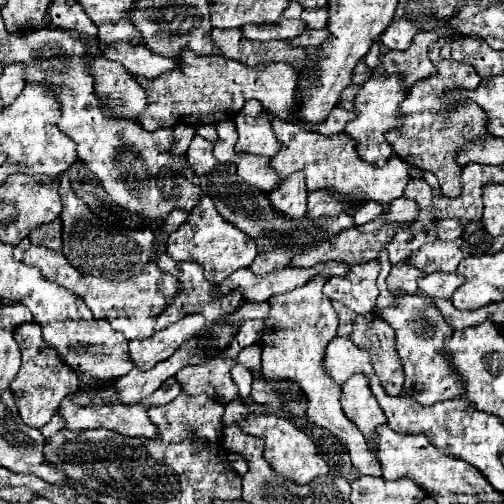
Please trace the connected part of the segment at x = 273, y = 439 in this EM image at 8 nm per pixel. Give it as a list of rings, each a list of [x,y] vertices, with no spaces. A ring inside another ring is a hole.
[[[240,398],[226,404],[226,412],[224,412],[222,420],[224,420],[224,426],[236,422],[236,424],[240,424],[240,428],[246,434],[266,438],[266,446],[264,446],[266,462],[272,466],[272,470],[276,474],[280,474],[282,478],[286,478],[286,480],[290,480],[294,484],[308,484],[316,476],[324,476],[324,474],[330,472],[330,466],[320,458],[320,454],[316,452],[316,446],[312,444],[312,440],[300,428],[296,428],[290,420],[278,418],[274,414],[266,414],[266,416],[250,414],[246,410],[246,404]]]

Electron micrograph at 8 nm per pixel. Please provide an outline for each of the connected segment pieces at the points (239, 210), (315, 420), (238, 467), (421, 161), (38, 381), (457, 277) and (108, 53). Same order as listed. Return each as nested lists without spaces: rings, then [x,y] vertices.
[[[218,164],[210,176],[210,186],[208,186],[208,194],[216,204],[216,210],[236,228],[244,230],[244,234],[252,236],[258,244],[258,256],[252,262],[250,270],[256,274],[266,274],[266,272],[274,272],[280,268],[290,266],[292,256],[296,252],[300,252],[300,248],[312,248],[316,244],[320,244],[320,240],[330,240],[332,236],[338,236],[340,232],[348,230],[354,226],[352,216],[350,214],[342,214],[338,218],[328,218],[324,220],[324,224],[318,224],[320,220],[308,220],[308,216],[304,220],[292,220],[290,216],[278,214],[276,210],[272,210],[270,200],[264,192],[260,192],[258,188],[248,186],[244,180],[238,180],[234,176],[234,168],[230,168],[230,164]]]
[[[316,276],[308,284],[296,288],[292,292],[272,296],[268,300],[272,310],[264,324],[266,324],[266,330],[272,332],[274,336],[278,336],[280,340],[264,340],[264,344],[270,344],[268,346],[270,350],[262,352],[262,376],[272,378],[272,380],[276,380],[276,378],[296,380],[308,396],[308,410],[306,410],[308,420],[312,424],[328,428],[334,436],[338,436],[346,444],[346,448],[350,452],[350,460],[358,468],[360,474],[382,476],[380,462],[374,456],[370,456],[362,432],[354,424],[350,424],[350,420],[344,416],[344,412],[340,408],[340,392],[342,392],[340,384],[332,382],[322,368],[324,348],[336,336],[336,328],[338,328],[338,316],[330,304],[330,300],[322,294],[324,282],[326,282],[324,276]]]
[[[229,454],[228,461],[230,466],[232,466],[240,476],[244,476],[244,474],[248,472],[248,460],[246,460],[246,458],[242,458],[240,454]]]
[[[450,62],[444,72],[436,72],[424,80],[418,80],[410,88],[406,100],[400,106],[400,110],[404,112],[404,120],[400,122],[398,128],[386,132],[386,140],[398,156],[406,154],[404,160],[410,166],[428,170],[438,178],[442,194],[446,198],[460,196],[460,172],[462,172],[462,166],[458,164],[460,148],[466,142],[476,142],[492,136],[486,128],[488,116],[480,106],[472,102],[464,102],[464,106],[452,102],[446,104],[446,94],[456,90],[472,90],[478,88],[478,84],[480,76],[472,66],[464,62]]]
[[[36,322],[20,324],[14,334],[22,352],[22,366],[16,378],[12,380],[10,390],[14,392],[14,402],[20,412],[20,418],[32,428],[42,428],[46,422],[50,422],[64,396],[80,390],[80,380],[78,374],[56,356],[56,352],[46,348],[42,340],[42,330]]]
[[[434,272],[418,280],[420,292],[430,298],[452,298],[454,290],[464,284],[462,274],[448,274],[448,272]]]
[[[98,42],[98,44],[108,60],[120,62],[136,78],[142,76],[142,78],[154,80],[164,72],[180,68],[178,60],[148,52],[148,48],[144,48],[144,46],[132,48],[132,44],[108,44],[108,46],[102,46],[102,42]]]

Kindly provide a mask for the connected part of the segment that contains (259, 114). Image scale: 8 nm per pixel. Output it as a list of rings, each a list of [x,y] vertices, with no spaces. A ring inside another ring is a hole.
[[[248,100],[244,108],[234,116],[238,142],[236,152],[274,156],[280,150],[280,142],[274,136],[270,116],[258,100]]]

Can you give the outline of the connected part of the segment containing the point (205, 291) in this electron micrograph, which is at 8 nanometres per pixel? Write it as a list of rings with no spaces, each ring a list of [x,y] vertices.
[[[160,254],[158,256],[158,268],[166,274],[174,274],[178,280],[180,280],[180,290],[176,294],[176,298],[172,298],[172,302],[164,308],[164,312],[158,316],[158,322],[156,322],[156,330],[162,330],[166,328],[168,324],[180,320],[182,316],[186,314],[192,314],[192,312],[200,312],[204,314],[204,318],[208,322],[214,322],[226,314],[232,314],[240,302],[242,302],[242,296],[240,296],[240,290],[236,292],[228,292],[228,294],[222,294],[220,288],[216,284],[210,284],[206,278],[204,278],[204,268],[202,264],[196,264],[196,262],[174,262],[168,254]]]

